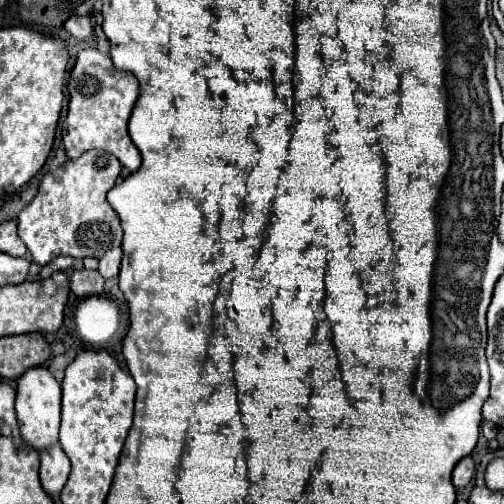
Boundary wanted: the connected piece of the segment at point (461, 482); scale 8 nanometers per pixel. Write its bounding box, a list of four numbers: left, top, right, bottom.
[453,455,475,489]

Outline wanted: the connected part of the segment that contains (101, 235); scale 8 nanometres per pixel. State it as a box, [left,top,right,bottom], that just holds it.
[17,151,121,265]

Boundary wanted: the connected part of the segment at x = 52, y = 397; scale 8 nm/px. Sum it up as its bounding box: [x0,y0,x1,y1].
[15,367,61,451]

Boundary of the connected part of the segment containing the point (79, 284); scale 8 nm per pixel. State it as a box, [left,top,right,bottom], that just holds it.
[71,269,105,297]

